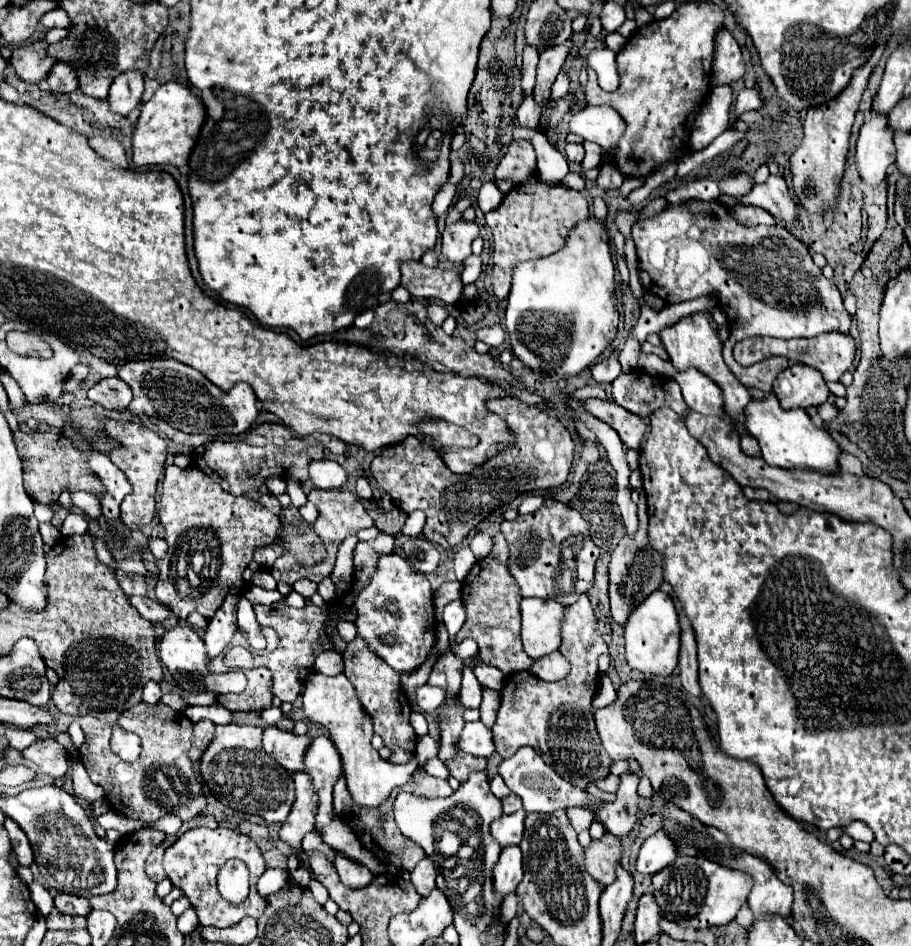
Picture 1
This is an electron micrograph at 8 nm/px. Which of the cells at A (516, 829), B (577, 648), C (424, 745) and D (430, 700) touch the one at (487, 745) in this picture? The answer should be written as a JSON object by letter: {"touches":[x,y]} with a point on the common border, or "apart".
{"A":"apart","B":{"touches":[493,739]},"C":"apart","D":"apart"}

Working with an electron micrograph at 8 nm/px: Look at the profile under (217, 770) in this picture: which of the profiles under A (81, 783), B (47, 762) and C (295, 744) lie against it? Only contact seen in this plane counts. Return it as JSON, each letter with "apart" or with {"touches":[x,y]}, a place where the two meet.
{"A":"apart","B":"apart","C":{"touches":[271,756]}}

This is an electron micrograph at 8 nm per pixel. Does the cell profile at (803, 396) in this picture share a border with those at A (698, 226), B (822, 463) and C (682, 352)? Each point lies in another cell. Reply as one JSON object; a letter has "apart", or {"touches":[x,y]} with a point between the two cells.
{"A":{"touches":[776,377]},"B":{"touches":[783,406]},"C":"apart"}

